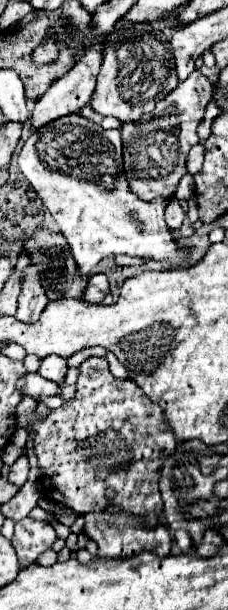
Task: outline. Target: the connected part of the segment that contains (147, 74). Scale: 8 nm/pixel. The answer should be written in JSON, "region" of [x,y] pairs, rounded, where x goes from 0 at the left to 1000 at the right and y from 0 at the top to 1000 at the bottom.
{"region":[[[715,36],[671,39],[548,39],[539,46],[513,46],[504,52],[443,59],[452,69],[452,105],[443,118],[425,125],[425,144],[399,161],[399,177],[443,190],[504,190],[531,200],[601,200],[636,187],[654,187],[680,170],[689,157],[715,164],[741,151],[759,151],[785,138],[785,128],[768,121],[768,95],[750,89],[750,43],[715,43]]]}

